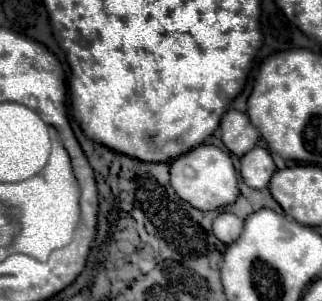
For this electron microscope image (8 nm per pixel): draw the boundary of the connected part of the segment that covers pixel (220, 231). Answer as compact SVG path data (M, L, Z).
M220 213L212 225L214 235L224 243L230 245L232 241L236 241L236 237L240 237L244 229L244 221L240 217L236 217L234 213Z

